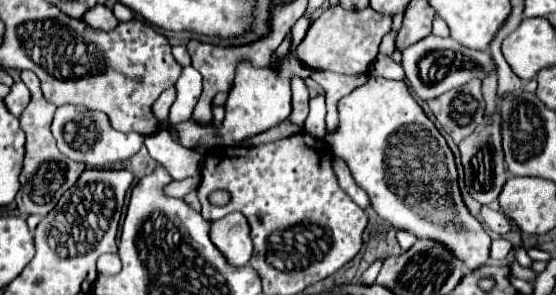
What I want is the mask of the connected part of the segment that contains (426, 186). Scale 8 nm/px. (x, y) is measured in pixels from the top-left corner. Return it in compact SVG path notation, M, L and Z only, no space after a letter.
M368 76L366 84L358 86L354 92L338 102L338 116L340 124L336 132L326 134L324 140L328 142L332 152L348 164L356 184L368 194L372 208L396 228L414 232L418 238L438 238L440 242L446 242L446 246L450 246L450 250L454 250L454 254L458 254L458 258L462 258L470 270L484 266L490 258L488 254L492 240L484 232L482 224L464 206L458 190L454 156L444 136L428 120L418 102L410 96L408 86L404 82L388 80L382 76Z

